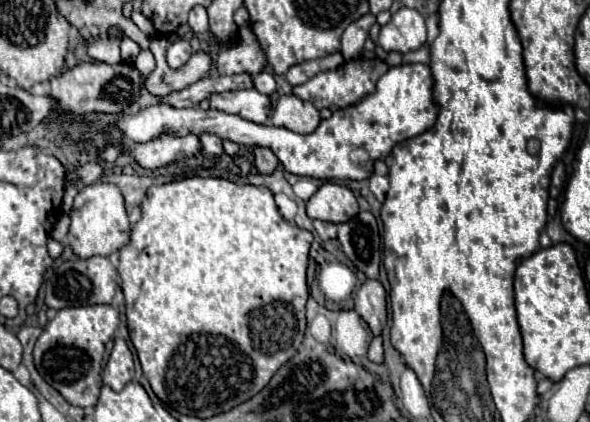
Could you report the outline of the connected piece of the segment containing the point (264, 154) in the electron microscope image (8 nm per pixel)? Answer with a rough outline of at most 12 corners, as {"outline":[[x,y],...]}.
{"outline":[[256,147],[254,165],[260,175],[270,175],[278,159],[270,149]]}

